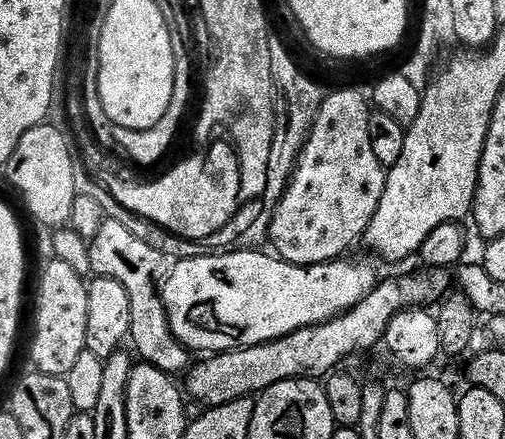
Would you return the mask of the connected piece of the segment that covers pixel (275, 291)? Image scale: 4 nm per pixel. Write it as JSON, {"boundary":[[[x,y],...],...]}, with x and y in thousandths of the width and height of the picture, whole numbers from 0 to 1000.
{"boundary":[[[450,576],[444,585],[378,585],[372,595],[354,595],[347,606],[337,606],[327,638],[319,649],[323,670],[323,697],[331,711],[331,736],[339,761],[362,786],[364,795],[380,806],[424,809],[430,804],[457,804],[465,795],[491,795],[503,786],[523,786],[535,777],[549,777],[584,754],[612,749],[622,740],[642,740],[663,722],[689,713],[707,690],[715,690],[737,667],[747,647],[743,613],[725,604],[719,595],[687,595],[689,590],[665,590],[644,604],[576,604],[568,595],[554,595],[550,583],[527,585],[521,576]]]}

